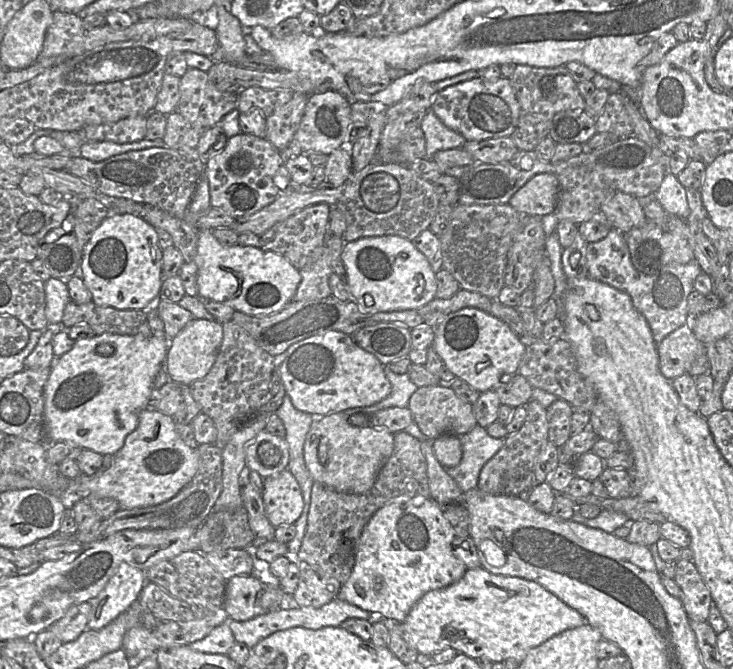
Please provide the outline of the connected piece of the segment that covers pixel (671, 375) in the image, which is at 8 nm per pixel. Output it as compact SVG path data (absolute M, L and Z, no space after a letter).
M684 324L657 345L657 353L660 372L666 379L673 380L688 373L692 363L702 354L707 354L707 347L696 338L692 329Z

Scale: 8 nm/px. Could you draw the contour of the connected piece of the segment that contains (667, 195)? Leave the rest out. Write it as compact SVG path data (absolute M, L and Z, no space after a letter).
M667 172L659 189L650 196L653 196L668 213L687 219L690 216L690 209L686 191L678 177Z

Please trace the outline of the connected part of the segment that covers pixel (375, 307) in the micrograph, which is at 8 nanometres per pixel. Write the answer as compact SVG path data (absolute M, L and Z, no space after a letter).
M397 235L363 237L345 242L341 257L351 298L362 312L416 309L436 298L435 273L411 240Z

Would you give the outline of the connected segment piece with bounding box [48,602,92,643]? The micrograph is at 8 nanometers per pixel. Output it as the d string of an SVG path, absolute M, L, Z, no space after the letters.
M91 602L76 604L67 611L64 617L56 621L48 629L62 643L74 641L87 629L91 610Z

